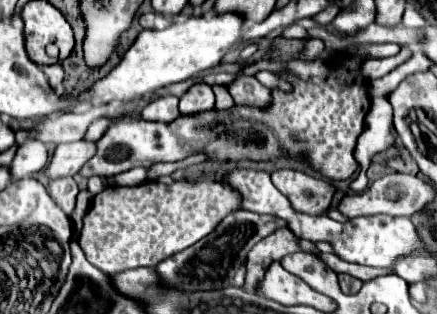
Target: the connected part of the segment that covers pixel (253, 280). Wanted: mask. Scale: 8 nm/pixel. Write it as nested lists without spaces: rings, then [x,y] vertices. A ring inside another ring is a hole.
[[[278,228],[274,234],[266,236],[248,254],[248,270],[246,270],[244,288],[254,292],[258,280],[262,280],[270,262],[282,260],[286,254],[292,254],[298,250],[300,250],[298,238],[288,228]]]

